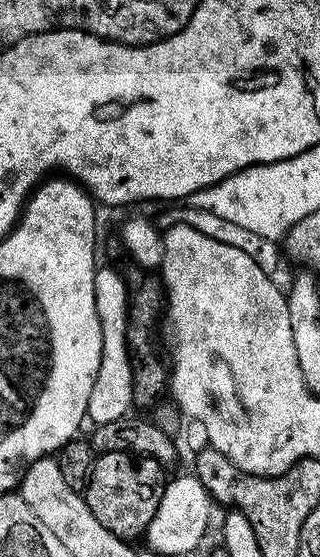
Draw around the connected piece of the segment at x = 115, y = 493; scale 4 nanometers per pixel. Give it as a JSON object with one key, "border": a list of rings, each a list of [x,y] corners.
{"border":[[[104,452],[94,461],[90,478],[84,484],[84,498],[92,515],[116,537],[127,541],[145,536],[152,517],[160,505],[162,488],[167,476],[162,476],[163,464],[152,456],[136,455],[132,452]]]}

